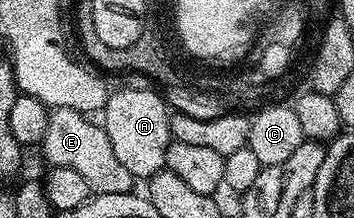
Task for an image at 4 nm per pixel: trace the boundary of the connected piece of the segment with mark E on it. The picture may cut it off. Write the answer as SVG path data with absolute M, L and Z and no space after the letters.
M58 106L50 109L47 120L47 132L39 144L39 150L45 153L50 167L71 168L87 180L90 191L98 194L127 194L134 189L135 179L122 162L115 157L111 149L111 140L107 140L104 125L93 123L92 117L86 116L79 110Z

